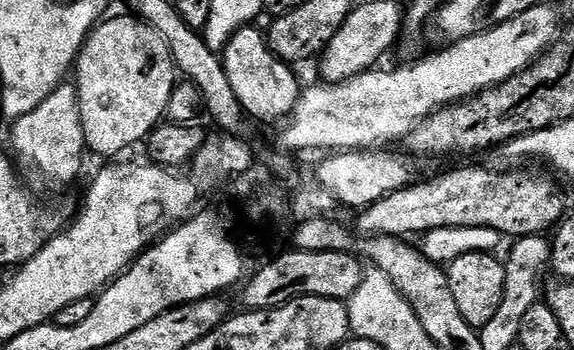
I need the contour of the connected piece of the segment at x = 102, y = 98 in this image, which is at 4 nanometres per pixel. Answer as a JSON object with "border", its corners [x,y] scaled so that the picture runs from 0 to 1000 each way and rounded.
{"border":[[[190,46],[176,57],[148,111],[129,189],[129,240],[143,329],[146,409],[159,434],[162,426],[164,434],[188,449],[181,454],[200,451],[195,449],[200,437],[209,437],[242,403],[246,411],[258,383],[287,343],[293,286],[310,240],[310,200],[300,177],[300,149],[294,146],[293,126],[265,74],[253,71],[235,46],[221,46]]]}

